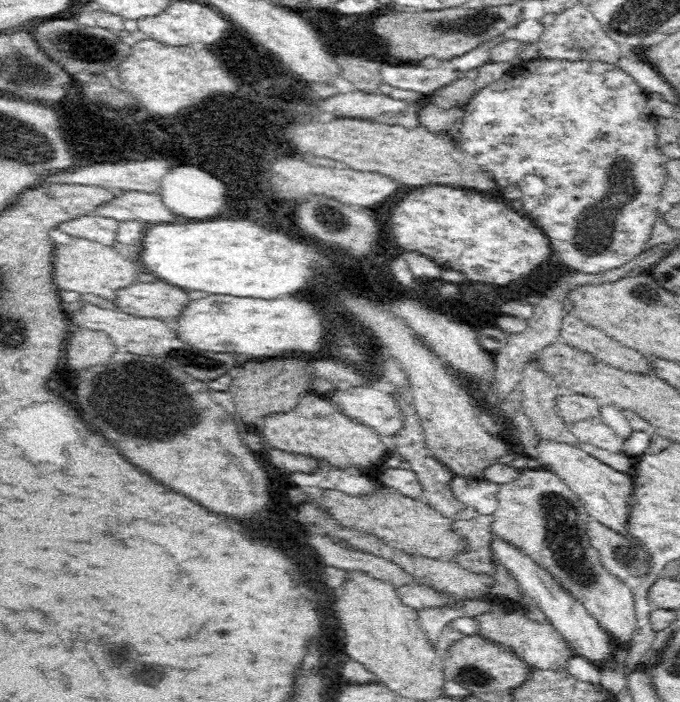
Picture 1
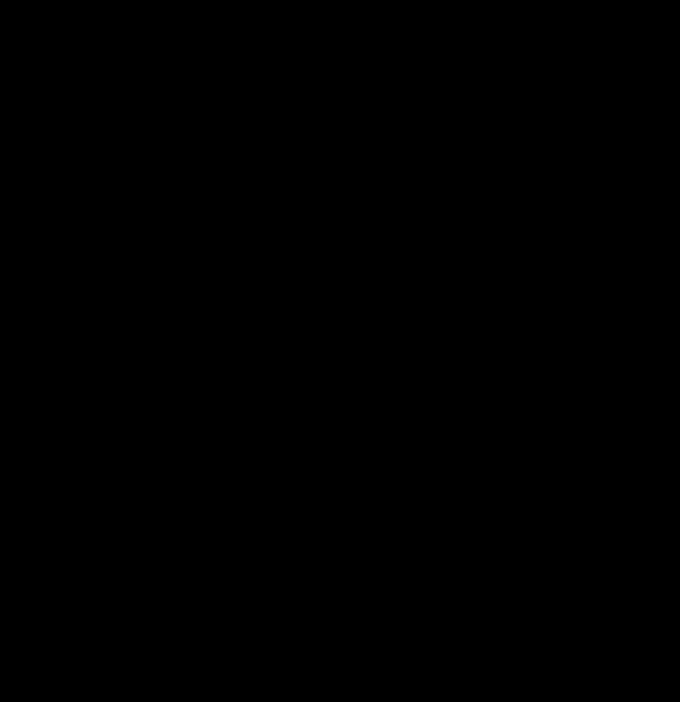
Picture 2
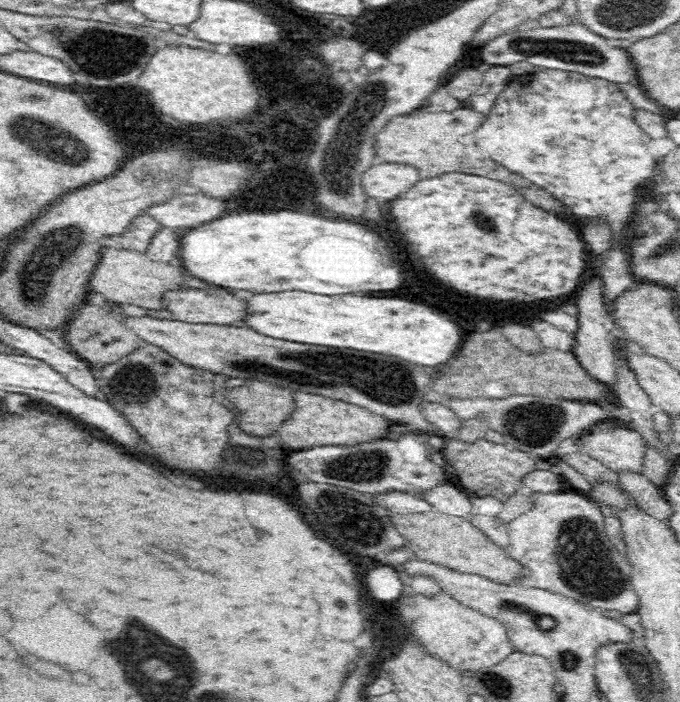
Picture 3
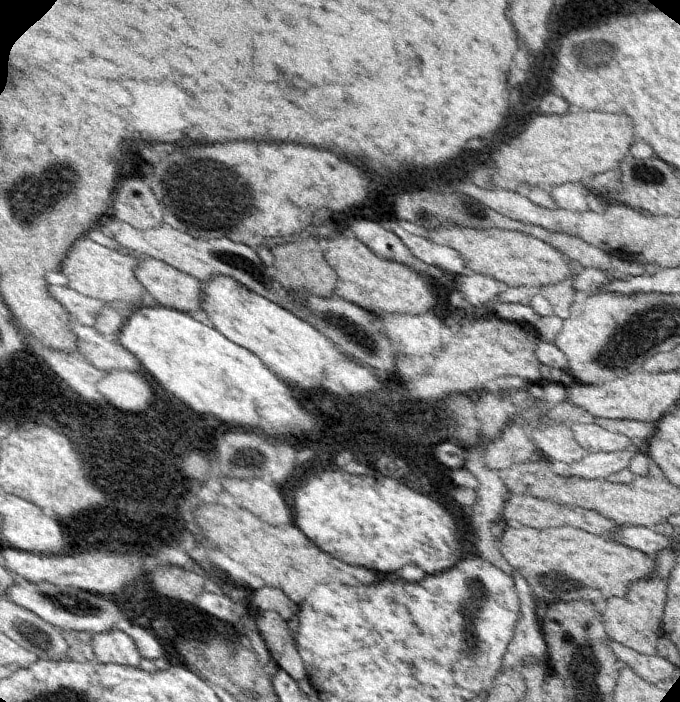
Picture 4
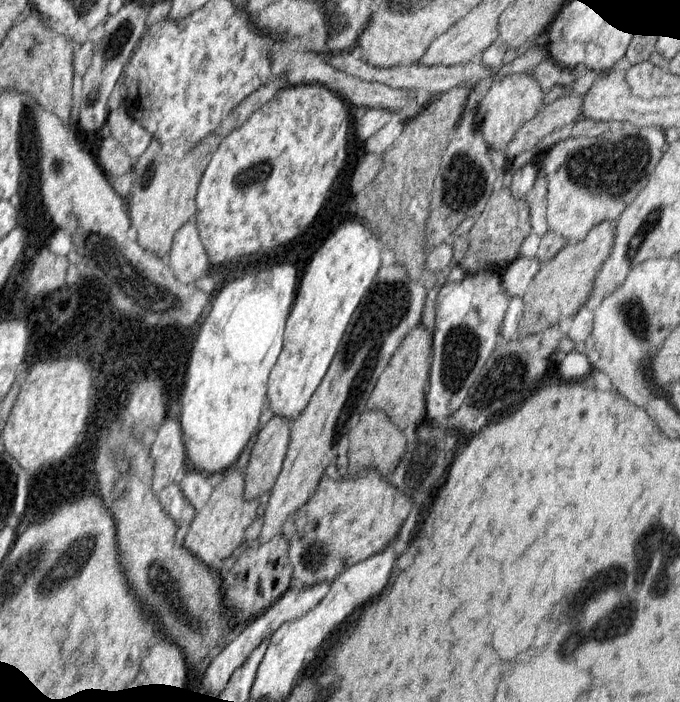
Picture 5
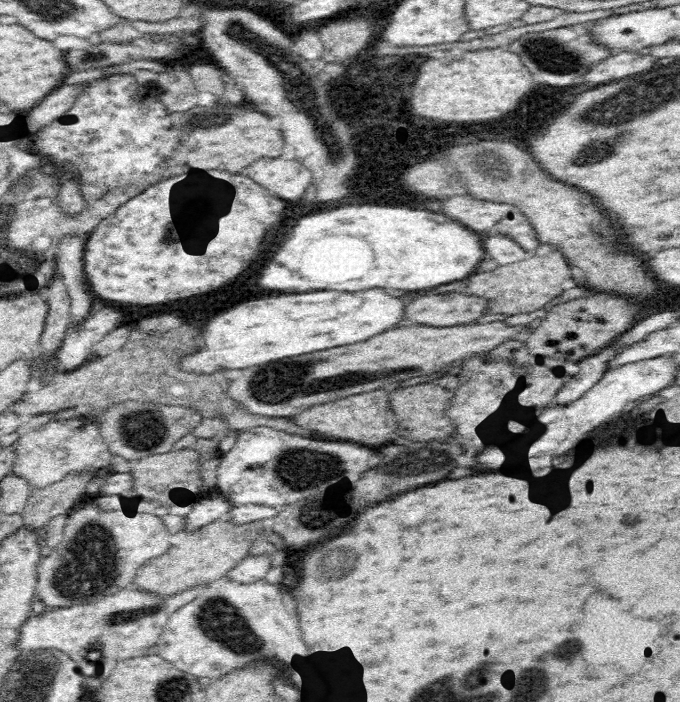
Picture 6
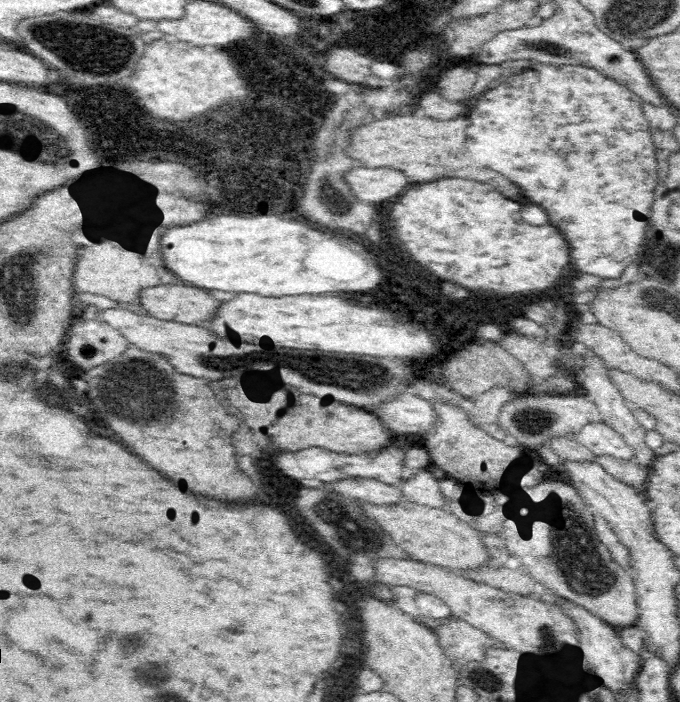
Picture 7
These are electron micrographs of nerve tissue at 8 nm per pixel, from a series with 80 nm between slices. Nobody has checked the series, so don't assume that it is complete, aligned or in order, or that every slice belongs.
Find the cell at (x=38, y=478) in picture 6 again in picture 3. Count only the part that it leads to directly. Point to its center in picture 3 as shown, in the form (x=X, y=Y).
(x=619, y=449)

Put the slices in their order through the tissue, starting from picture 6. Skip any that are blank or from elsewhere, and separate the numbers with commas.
6, 5, 3, 7, 4, 1

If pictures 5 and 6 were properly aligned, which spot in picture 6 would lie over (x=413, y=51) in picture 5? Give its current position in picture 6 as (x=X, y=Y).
(x=30, y=343)

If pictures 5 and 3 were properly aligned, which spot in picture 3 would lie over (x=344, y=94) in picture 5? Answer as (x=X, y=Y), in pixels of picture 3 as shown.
(x=589, y=288)

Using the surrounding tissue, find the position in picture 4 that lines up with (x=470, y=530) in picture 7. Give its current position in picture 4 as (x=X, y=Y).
(x=551, y=286)

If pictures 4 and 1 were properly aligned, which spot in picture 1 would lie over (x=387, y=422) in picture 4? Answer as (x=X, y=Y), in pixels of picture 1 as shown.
(x=421, y=323)

